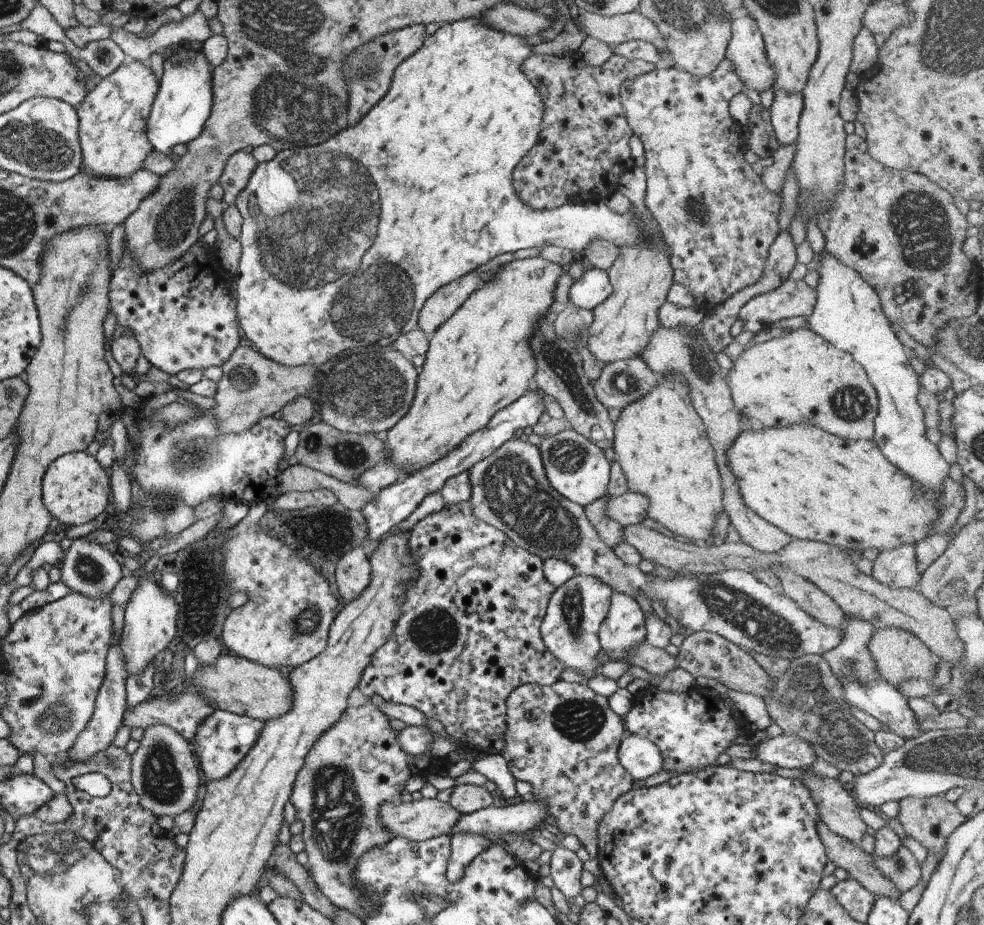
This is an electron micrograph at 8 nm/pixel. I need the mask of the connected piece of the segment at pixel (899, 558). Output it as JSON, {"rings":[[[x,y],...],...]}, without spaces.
{"rings":[[[897,546],[878,552],[870,575],[879,584],[892,589],[916,588],[922,574],[917,572],[914,547]]]}

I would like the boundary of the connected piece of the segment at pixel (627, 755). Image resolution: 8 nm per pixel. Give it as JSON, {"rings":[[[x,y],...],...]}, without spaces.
{"rings":[[[634,734],[622,737],[617,758],[634,782],[641,782],[663,768],[663,759],[655,744]]]}

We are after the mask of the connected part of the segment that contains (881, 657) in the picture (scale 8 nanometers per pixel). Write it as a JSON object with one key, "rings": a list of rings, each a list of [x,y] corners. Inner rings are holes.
{"rings":[[[897,627],[874,630],[867,648],[873,662],[875,662],[875,666],[877,666],[877,674],[891,686],[895,686],[899,682],[903,682],[903,680],[909,680],[909,678],[917,678],[917,680],[928,682],[935,674],[934,664],[936,658],[917,636],[913,636],[907,630],[901,630],[901,628]]]}

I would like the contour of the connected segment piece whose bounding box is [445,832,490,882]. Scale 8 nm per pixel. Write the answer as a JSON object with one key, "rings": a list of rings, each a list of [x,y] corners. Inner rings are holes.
{"rings":[[[457,832],[450,836],[449,862],[445,876],[449,882],[457,882],[463,876],[463,868],[477,856],[481,854],[490,841],[483,835],[467,834],[467,832]]]}

